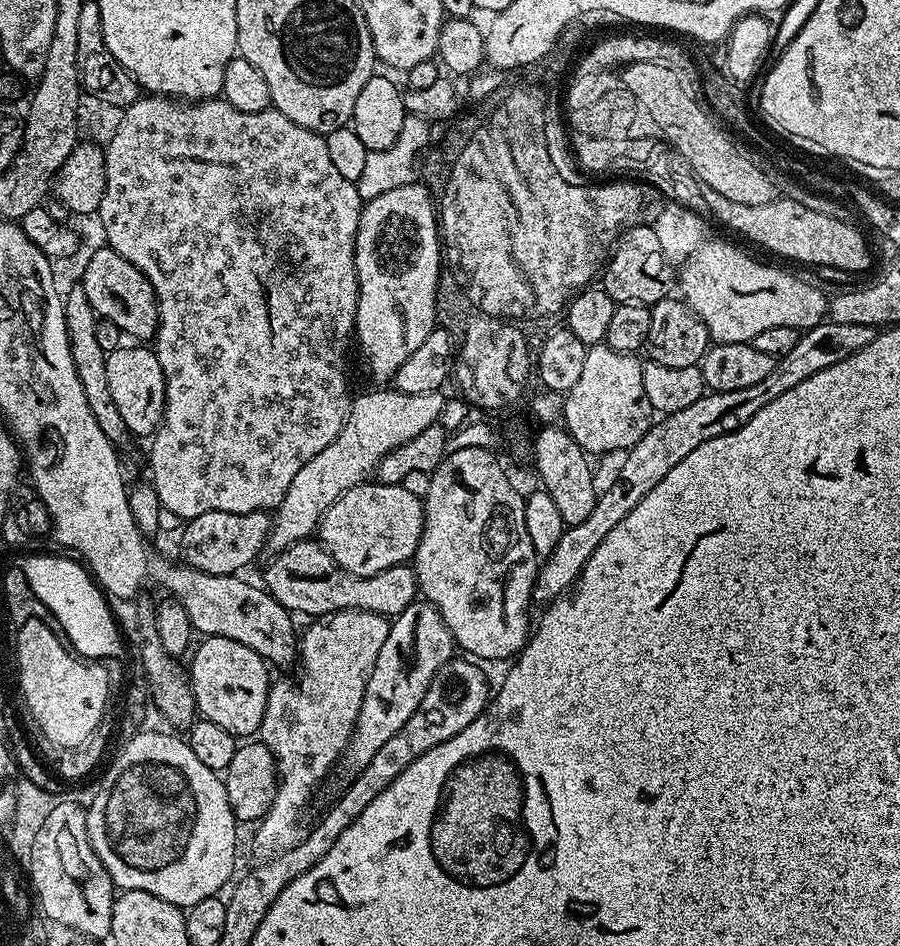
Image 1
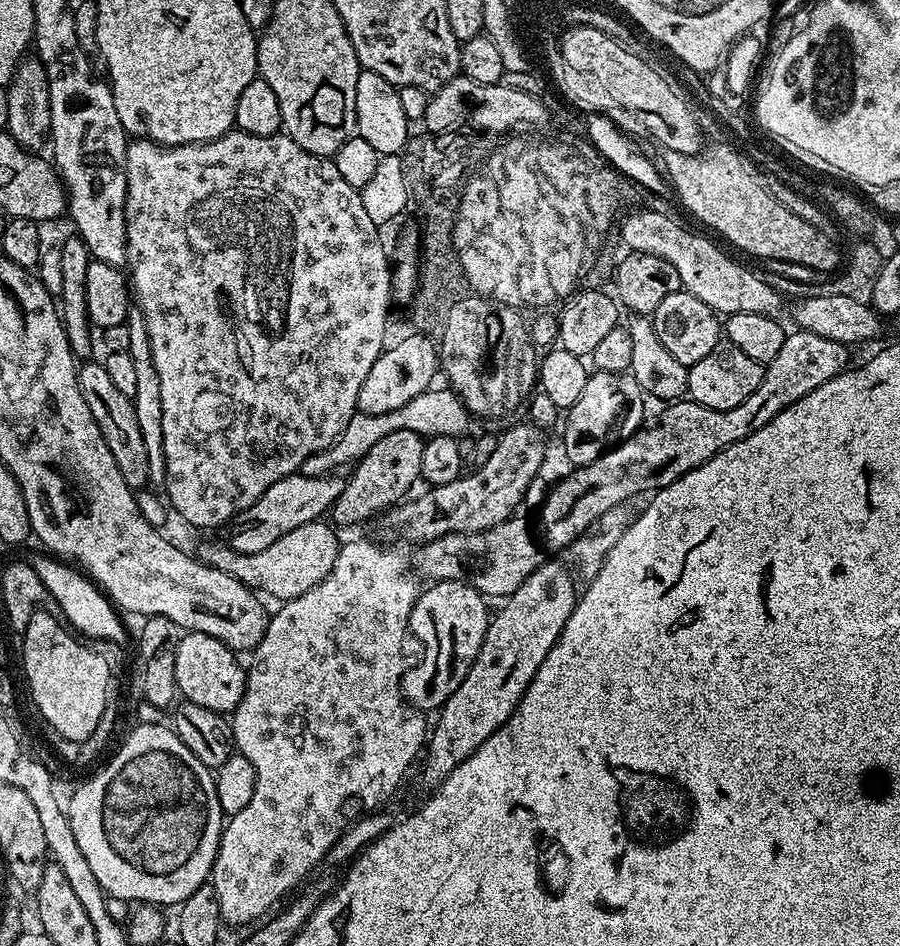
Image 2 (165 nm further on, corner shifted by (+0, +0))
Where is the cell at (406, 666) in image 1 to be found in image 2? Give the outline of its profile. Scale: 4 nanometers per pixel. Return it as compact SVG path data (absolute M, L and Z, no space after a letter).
M438 580L429 583L416 597L408 619L408 631L424 647L424 657L409 667L402 677L404 698L413 708L439 710L458 690L470 670L482 638L488 629L489 601L466 580Z

